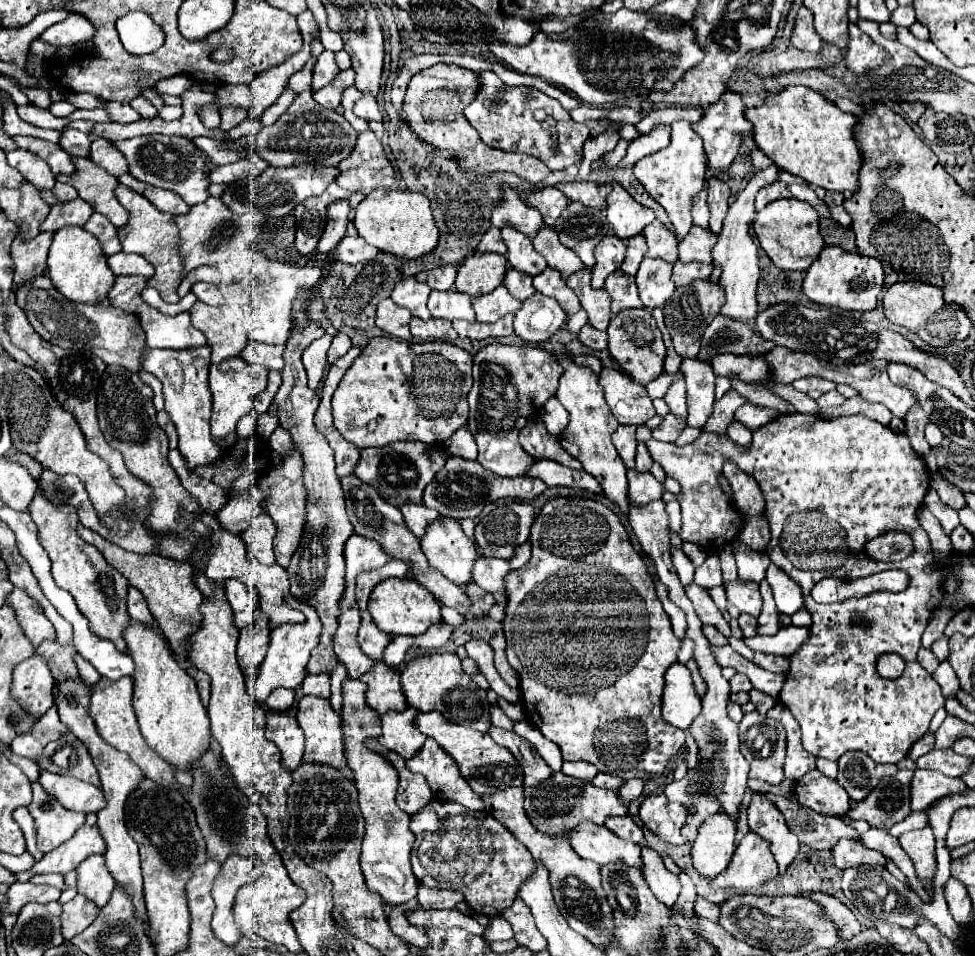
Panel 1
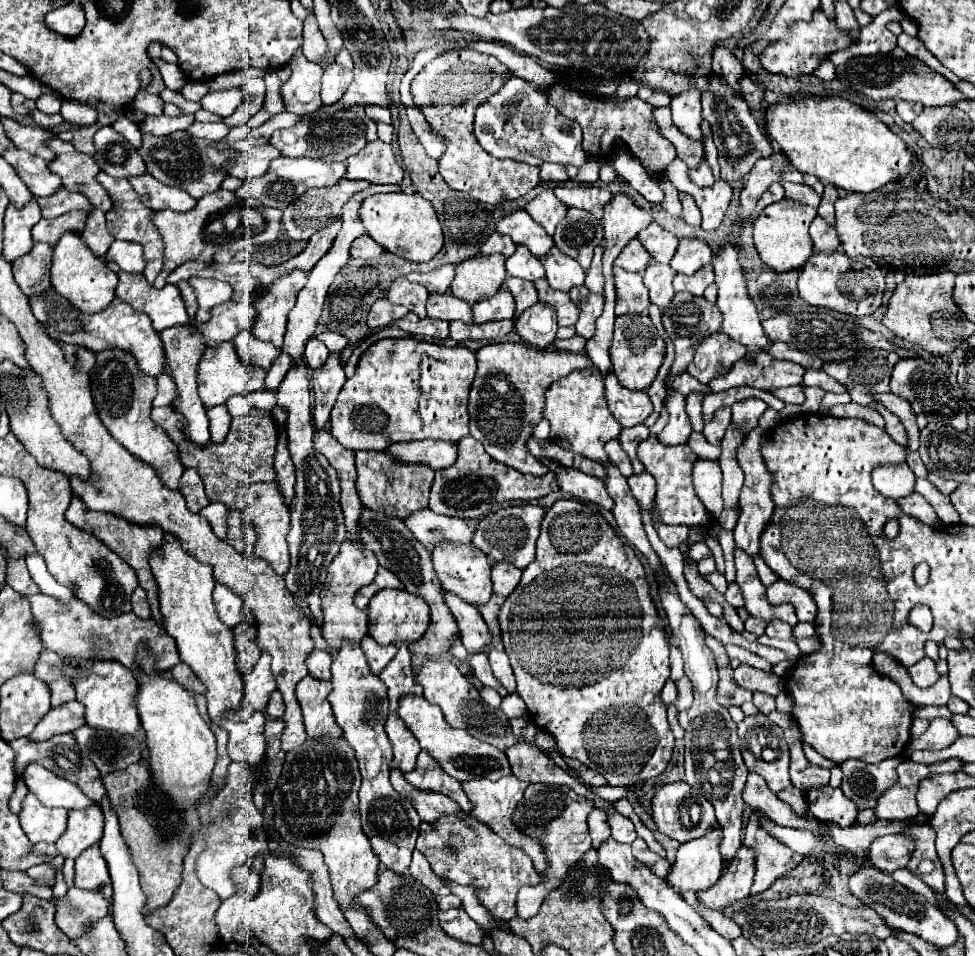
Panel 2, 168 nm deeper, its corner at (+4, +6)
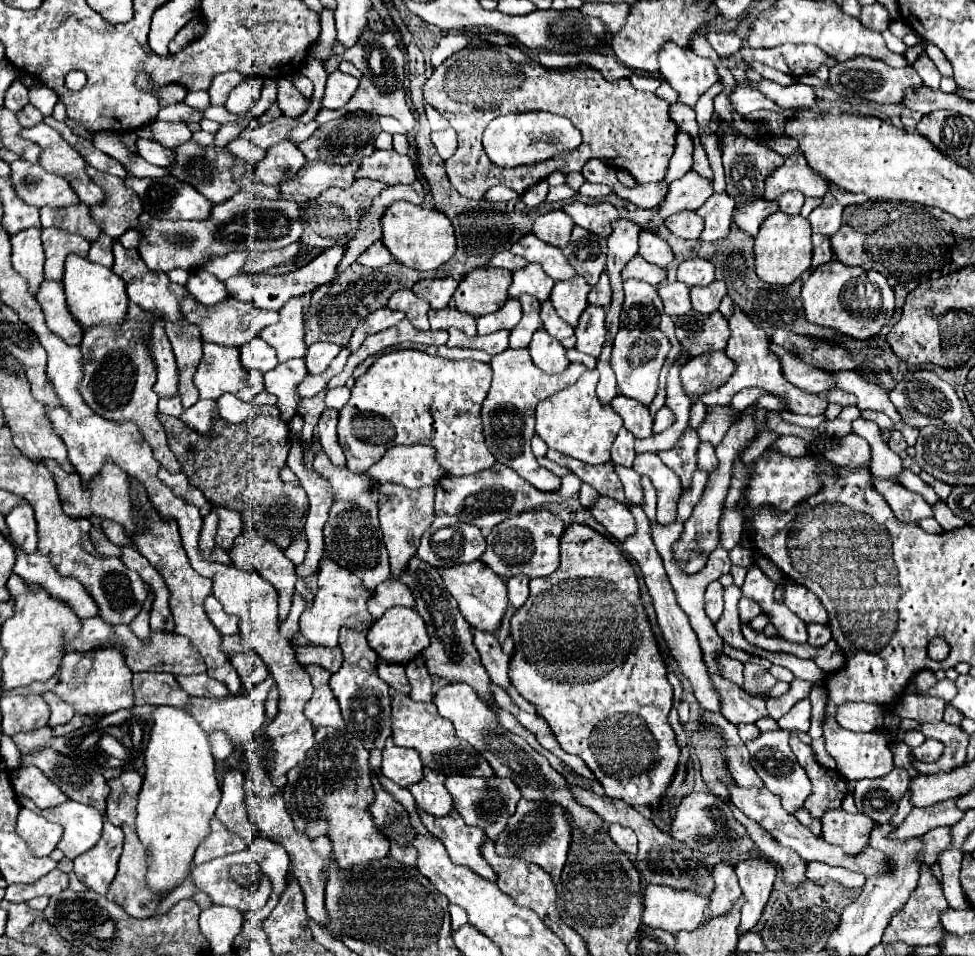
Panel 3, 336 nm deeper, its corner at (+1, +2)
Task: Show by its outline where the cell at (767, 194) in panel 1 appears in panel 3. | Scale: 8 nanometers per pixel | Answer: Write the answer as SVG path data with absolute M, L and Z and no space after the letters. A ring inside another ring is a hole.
M760 199L760 201L754 201L754 203L748 203L748 205L740 205L736 211L734 211L734 223L748 235L756 237L762 221L776 213L776 203L774 201L766 201L766 199Z

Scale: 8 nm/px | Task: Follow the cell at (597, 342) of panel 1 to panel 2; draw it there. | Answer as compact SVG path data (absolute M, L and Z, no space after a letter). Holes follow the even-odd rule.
M575 335L575 337L567 339L567 341L557 341L557 347L573 351L573 353L581 353L583 347L585 347L585 339L581 335Z

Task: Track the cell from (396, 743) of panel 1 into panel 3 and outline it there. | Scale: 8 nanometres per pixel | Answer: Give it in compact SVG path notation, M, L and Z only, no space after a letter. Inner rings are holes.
M388 739L384 751L382 751L382 775L398 783L400 787L408 787L412 783L422 781L422 761L420 755L412 749L396 747L392 739Z

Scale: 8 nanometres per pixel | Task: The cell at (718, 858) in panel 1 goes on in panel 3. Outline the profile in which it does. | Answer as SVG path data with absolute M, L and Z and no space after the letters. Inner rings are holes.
M646 885L644 889L644 913L642 913L642 925L652 929L668 931L670 935L678 935L680 931L694 931L704 923L704 909L708 905L708 899L700 895L692 895L690 891L672 891L672 887L652 887Z

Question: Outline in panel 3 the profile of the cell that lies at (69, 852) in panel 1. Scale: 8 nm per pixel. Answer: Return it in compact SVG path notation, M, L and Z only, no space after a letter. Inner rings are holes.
M28 801L22 807L34 809L46 819L62 825L64 833L58 843L58 849L68 859L76 859L78 855L86 853L88 847L94 847L102 835L102 813L94 807L76 801L66 801L50 809L38 809L32 801Z

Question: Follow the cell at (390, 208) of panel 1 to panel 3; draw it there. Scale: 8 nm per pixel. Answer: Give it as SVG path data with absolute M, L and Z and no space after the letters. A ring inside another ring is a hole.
M408 201L392 203L382 219L384 245L392 253L392 257L416 271L434 271L446 261L450 261L456 253L456 237L452 221L438 209L412 205Z

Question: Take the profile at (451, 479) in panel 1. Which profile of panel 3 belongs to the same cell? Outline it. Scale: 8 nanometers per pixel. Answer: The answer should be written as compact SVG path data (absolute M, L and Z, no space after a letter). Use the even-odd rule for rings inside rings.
M496 465L496 467L492 467L492 471L484 471L480 475L470 475L470 477L446 475L444 479L440 479L440 483L436 485L436 515L454 515L464 523L476 523L476 527L480 527L480 529L492 529L498 523L502 523L504 519L508 519L510 515L518 515L522 511L530 511L530 509L538 509L538 507L546 505L544 499L556 499L556 495L536 491L530 483L520 479L520 475L516 475L516 471L512 471L510 467Z

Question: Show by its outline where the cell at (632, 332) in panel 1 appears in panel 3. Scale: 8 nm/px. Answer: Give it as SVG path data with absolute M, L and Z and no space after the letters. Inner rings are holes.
M620 329L614 339L612 359L610 359L610 365L618 379L620 393L628 399L650 405L652 399L656 397L658 375L660 375L660 369L662 369L662 363L664 363L668 351L670 351L670 341L660 329L648 329L648 331Z

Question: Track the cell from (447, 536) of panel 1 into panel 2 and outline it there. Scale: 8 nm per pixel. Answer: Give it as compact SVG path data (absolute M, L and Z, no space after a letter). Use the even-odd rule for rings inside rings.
M441 543L433 547L433 567L437 571L439 583L445 591L451 591L455 595L459 595L463 601L473 603L473 605L483 605L489 601L489 597L493 595L491 589L491 579L489 579L489 561L487 557L477 551L477 547L473 547L473 543Z

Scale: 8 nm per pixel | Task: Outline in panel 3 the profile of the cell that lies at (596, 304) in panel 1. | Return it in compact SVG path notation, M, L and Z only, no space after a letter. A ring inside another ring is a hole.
M588 305L584 315L580 317L578 327L576 327L576 339L578 339L576 349L598 359L602 345L604 345L604 337L606 337L604 309Z

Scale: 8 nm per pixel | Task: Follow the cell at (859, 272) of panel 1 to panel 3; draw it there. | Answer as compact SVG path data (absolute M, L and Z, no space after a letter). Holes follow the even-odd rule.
M832 261L812 271L812 275L806 279L802 287L802 307L804 317L810 323L822 325L856 341L868 341L874 339L892 319L894 291L886 277L878 271L866 271L860 267L842 265L840 261Z

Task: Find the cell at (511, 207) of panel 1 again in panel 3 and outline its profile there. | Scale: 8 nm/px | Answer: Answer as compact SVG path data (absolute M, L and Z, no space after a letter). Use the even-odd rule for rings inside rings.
M532 233L522 237L518 243L514 243L510 251L514 255L524 257L528 263L542 265L542 269L554 281L568 281L568 279L576 277L576 271L568 263L568 259L564 259L562 251L556 249L556 247L550 247L548 243L544 243L540 239L536 239L536 235L532 235Z

